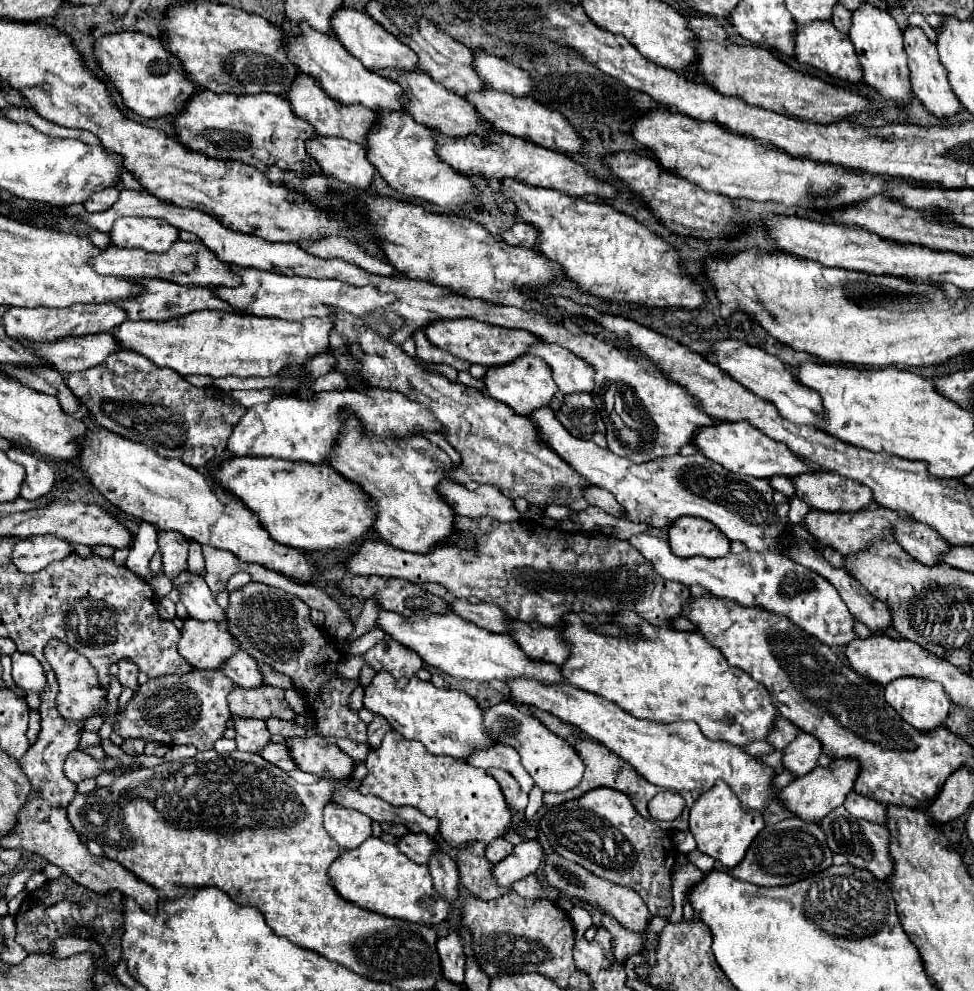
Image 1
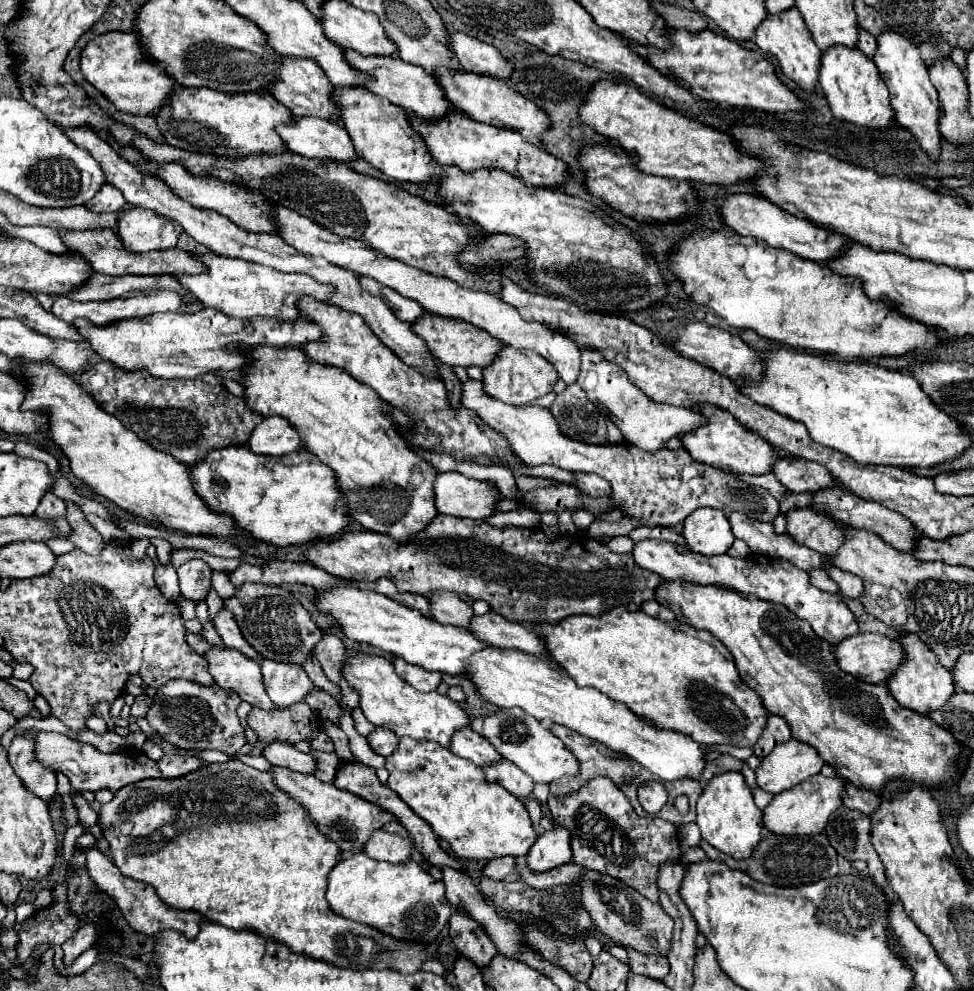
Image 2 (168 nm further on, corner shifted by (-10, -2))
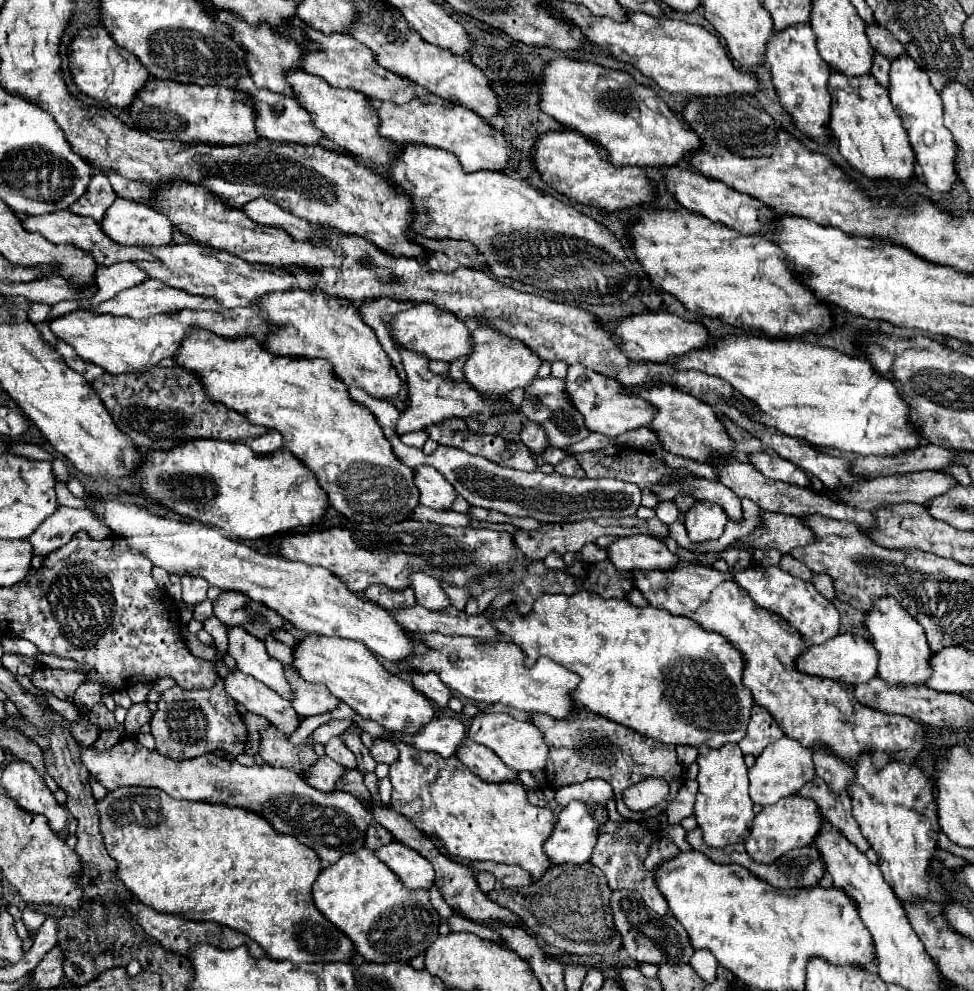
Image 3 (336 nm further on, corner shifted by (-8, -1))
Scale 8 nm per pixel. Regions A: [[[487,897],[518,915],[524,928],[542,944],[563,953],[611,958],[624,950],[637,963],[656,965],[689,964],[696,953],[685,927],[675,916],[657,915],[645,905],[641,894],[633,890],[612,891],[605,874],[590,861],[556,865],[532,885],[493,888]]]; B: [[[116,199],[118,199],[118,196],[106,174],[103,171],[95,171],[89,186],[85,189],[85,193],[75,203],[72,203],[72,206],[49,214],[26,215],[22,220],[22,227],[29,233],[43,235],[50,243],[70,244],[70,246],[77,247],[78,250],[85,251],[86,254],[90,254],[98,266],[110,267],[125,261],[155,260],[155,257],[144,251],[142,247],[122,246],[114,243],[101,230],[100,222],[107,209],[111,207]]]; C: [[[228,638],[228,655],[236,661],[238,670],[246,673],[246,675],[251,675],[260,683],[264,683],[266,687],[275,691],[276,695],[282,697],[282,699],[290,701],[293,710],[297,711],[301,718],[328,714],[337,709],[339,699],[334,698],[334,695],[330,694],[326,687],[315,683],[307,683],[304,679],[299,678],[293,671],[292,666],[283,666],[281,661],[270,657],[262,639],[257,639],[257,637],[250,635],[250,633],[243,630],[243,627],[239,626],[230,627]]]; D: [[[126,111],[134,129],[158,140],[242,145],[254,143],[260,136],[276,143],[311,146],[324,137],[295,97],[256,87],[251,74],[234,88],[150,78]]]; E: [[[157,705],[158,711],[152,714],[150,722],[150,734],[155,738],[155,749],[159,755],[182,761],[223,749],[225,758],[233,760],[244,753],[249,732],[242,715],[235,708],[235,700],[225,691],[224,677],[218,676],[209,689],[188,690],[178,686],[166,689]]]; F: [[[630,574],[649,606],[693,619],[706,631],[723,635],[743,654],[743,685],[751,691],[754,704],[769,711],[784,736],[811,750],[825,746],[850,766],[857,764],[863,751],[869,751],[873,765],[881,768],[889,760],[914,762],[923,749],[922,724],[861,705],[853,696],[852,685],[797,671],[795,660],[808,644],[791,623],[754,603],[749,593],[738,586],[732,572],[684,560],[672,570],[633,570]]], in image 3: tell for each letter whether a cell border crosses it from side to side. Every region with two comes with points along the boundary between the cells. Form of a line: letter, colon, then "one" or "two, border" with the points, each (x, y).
A: two, border (612, 891), (609, 905), (612, 912), (613, 925), (620, 935), (624, 949)
B: two, border (67, 208), (76, 214), (91, 217), (99, 222)
C: two, border (285, 666), (285, 677), (293, 690), (292, 702)
D: two, border (233, 88), (245, 93), (251, 99), (255, 117), (254, 127), (259, 135)
E: one
F: one

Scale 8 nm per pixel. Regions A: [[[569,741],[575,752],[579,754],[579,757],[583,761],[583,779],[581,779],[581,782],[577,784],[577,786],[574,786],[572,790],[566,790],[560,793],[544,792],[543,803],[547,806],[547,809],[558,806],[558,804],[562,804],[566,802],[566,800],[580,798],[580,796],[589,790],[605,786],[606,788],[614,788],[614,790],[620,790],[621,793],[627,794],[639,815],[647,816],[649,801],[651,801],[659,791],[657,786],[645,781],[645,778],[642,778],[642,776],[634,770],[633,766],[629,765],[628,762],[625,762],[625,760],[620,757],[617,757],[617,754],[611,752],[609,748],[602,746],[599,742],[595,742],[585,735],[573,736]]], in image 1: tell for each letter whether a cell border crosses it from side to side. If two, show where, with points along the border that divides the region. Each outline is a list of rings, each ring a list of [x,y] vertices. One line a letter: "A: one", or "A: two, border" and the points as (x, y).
A: one

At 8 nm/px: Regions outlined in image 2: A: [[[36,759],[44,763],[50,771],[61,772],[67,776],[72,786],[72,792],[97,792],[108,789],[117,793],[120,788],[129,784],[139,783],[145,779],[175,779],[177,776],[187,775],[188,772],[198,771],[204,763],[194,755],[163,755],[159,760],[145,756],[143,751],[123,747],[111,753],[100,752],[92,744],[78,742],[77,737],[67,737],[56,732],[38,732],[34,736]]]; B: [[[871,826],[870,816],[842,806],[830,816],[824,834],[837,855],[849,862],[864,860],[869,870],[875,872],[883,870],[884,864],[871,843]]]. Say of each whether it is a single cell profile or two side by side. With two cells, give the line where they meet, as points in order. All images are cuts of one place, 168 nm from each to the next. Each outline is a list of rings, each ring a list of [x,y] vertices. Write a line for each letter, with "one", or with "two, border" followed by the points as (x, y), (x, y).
A: one
B: one

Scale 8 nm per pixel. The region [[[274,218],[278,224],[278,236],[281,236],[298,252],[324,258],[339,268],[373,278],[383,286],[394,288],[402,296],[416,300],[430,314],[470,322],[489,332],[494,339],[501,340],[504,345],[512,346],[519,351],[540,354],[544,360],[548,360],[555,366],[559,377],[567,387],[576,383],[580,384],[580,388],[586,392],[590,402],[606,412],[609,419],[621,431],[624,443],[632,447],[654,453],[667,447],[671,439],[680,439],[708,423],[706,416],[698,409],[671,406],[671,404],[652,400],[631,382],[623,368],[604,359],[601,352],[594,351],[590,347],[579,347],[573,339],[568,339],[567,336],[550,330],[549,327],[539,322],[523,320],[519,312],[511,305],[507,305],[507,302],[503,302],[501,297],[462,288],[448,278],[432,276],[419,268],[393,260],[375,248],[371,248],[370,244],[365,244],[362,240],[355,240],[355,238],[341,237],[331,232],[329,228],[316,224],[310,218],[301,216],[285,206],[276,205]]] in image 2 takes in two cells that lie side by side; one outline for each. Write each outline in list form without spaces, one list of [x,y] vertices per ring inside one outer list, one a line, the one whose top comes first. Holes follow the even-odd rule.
[[[276,205],[274,218],[278,224],[278,236],[281,236],[283,240],[287,241],[287,244],[291,244],[291,247],[298,252],[324,258],[339,268],[373,278],[383,286],[394,288],[402,296],[416,300],[430,314],[470,322],[470,324],[489,332],[494,339],[501,340],[504,345],[512,346],[519,351],[536,352],[555,366],[559,377],[567,387],[578,383],[582,368],[578,343],[559,332],[550,330],[549,327],[539,322],[523,320],[519,312],[511,305],[507,305],[507,302],[503,302],[501,297],[462,288],[448,278],[432,276],[432,274],[422,272],[419,268],[403,264],[399,260],[393,260],[375,248],[371,248],[370,244],[365,244],[362,240],[355,240],[355,238],[341,237],[335,232],[331,232],[329,228],[316,224],[310,218],[301,216],[298,212],[285,206]]]
[[[580,347],[580,355],[582,368],[578,384],[586,392],[590,402],[606,412],[609,419],[619,428],[624,443],[639,450],[654,453],[667,447],[671,439],[680,439],[708,423],[706,416],[698,409],[671,406],[671,404],[657,402],[650,396],[644,395],[631,382],[627,372],[604,359],[601,352],[594,351],[590,347]]]

